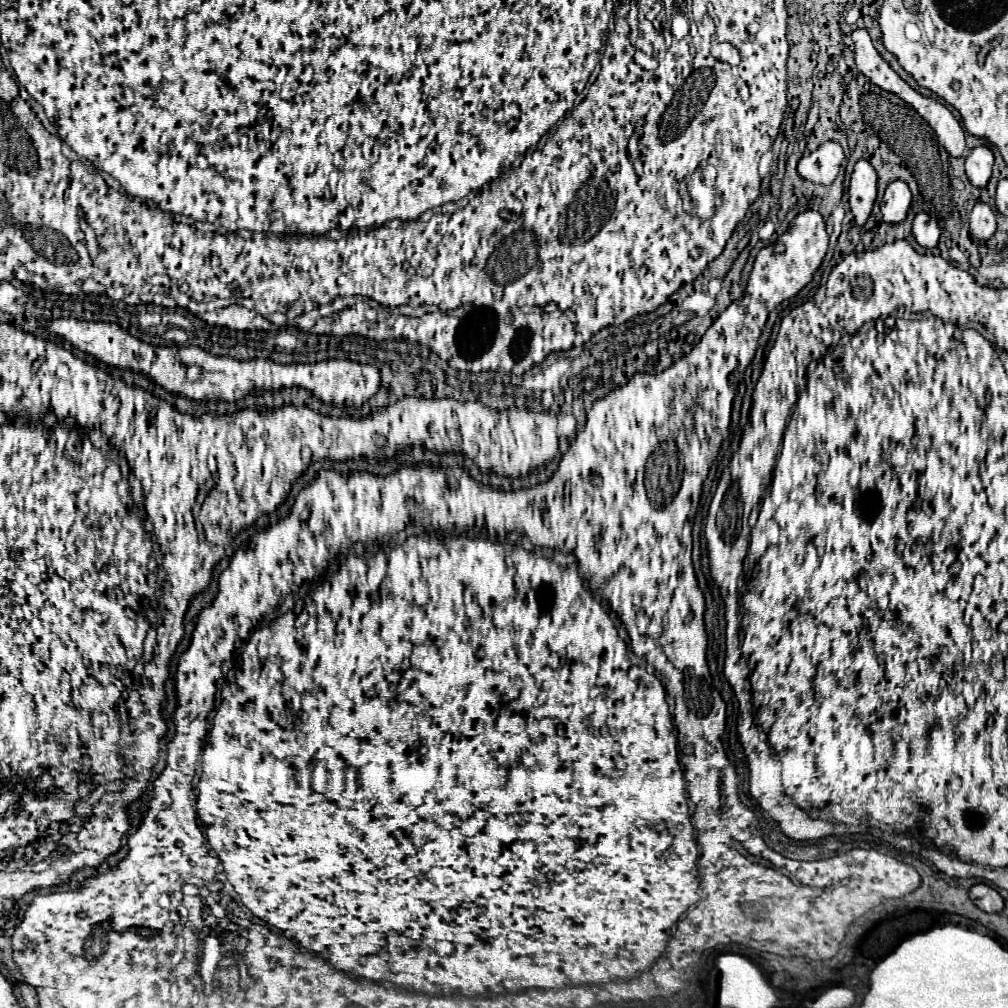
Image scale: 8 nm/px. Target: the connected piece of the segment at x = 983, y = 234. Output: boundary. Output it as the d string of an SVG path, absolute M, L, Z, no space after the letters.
M976 204L970 214L970 230L978 240L990 240L996 232L996 214L988 204Z

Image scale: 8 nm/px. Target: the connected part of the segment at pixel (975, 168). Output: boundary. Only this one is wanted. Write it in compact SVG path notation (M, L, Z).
M976 146L968 156L966 156L966 174L970 182L978 188L984 188L990 180L992 174L992 164L994 164L994 154L988 146Z

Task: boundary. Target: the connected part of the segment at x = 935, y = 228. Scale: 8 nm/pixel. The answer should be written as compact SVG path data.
M920 212L916 218L914 218L914 226L912 226L912 232L916 236L916 242L924 248L934 248L938 246L938 240L944 232L944 228L940 226L940 222L926 214L926 212Z

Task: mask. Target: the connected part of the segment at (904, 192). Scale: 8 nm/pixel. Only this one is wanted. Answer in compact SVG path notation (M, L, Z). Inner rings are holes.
M894 180L892 184L888 184L888 188L884 192L884 200L880 204L884 222L898 224L898 222L906 220L910 204L912 204L912 192L906 182Z

